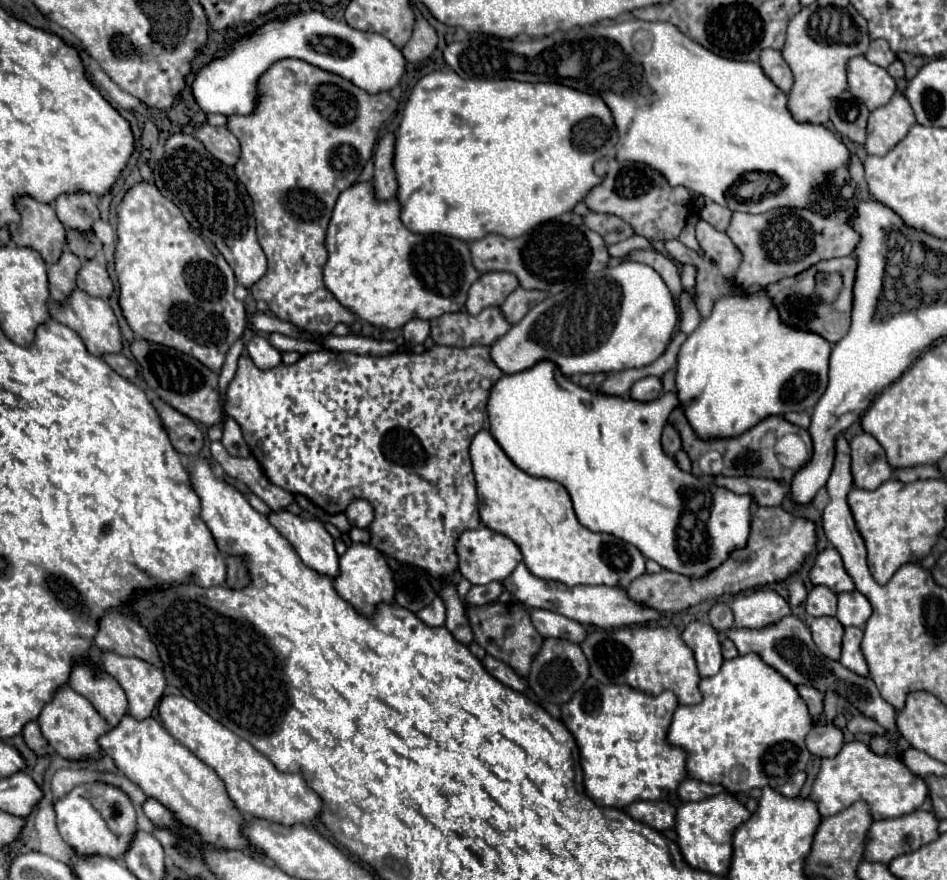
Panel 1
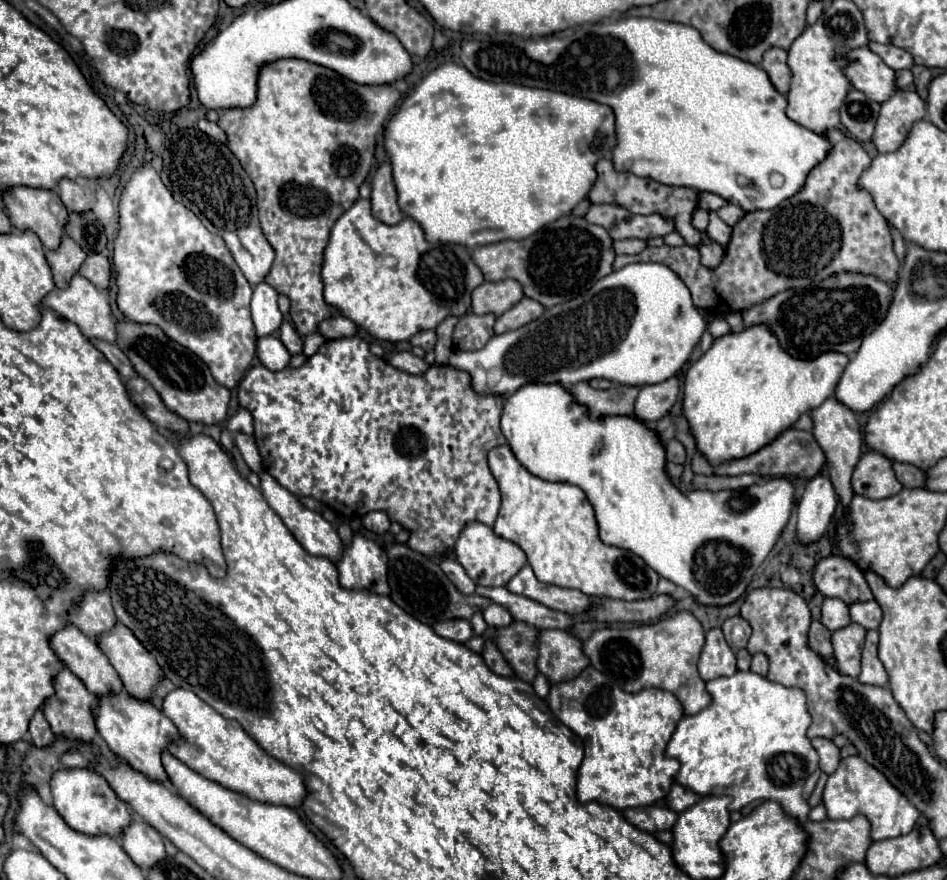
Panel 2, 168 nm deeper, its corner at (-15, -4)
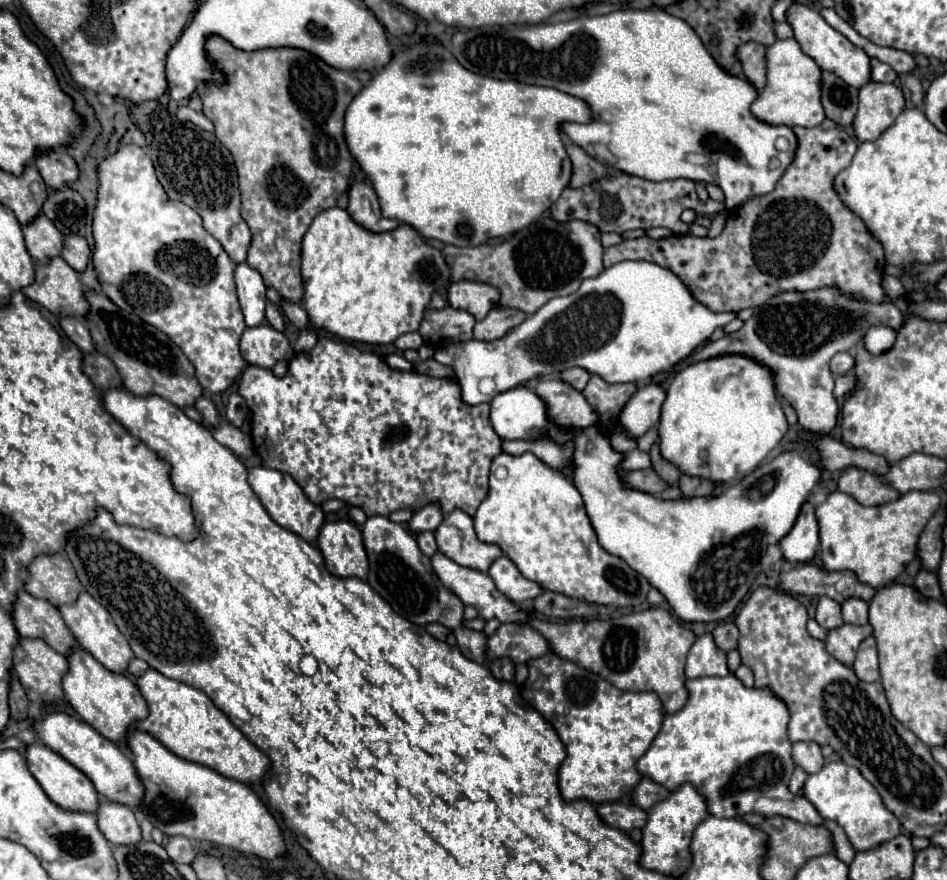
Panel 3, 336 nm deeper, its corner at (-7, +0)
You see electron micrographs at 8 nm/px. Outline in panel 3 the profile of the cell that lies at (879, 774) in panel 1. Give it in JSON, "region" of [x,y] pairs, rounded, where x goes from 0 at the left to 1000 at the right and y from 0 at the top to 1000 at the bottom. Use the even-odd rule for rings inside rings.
{"region":[[[890,864],[873,866],[863,880],[856,880],[850,886],[848,898],[850,907],[863,918],[863,923],[871,932],[880,932],[886,939],[890,939],[903,966],[926,964],[928,959],[945,952],[951,945],[949,930],[937,920],[932,907],[928,905],[928,900],[924,900],[922,891],[916,884],[911,884],[911,880],[905,873],[890,868]]]}

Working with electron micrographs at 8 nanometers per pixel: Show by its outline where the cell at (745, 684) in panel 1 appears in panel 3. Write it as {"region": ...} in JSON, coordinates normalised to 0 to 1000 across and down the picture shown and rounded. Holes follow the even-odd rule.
{"region":[[[776,766],[768,768],[742,768],[725,773],[728,793],[721,807],[704,811],[698,832],[690,841],[687,850],[673,864],[673,875],[696,889],[698,893],[713,898],[721,891],[732,891],[744,907],[751,927],[776,930],[785,925],[804,925],[808,930],[827,927],[850,936],[869,936],[869,930],[861,916],[848,907],[833,900],[833,886],[839,875],[835,859],[835,841],[831,839],[833,809],[825,793],[820,793],[814,782],[789,782]]]}

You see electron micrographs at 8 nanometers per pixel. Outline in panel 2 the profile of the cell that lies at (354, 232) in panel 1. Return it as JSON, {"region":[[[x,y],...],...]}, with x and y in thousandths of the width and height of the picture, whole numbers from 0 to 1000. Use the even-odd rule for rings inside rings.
{"region":[[[377,227],[369,241],[362,241],[350,259],[347,275],[341,284],[341,339],[345,348],[375,366],[377,373],[409,389],[432,386],[445,375],[457,375],[472,359],[489,359],[497,348],[497,332],[510,320],[510,311],[497,295],[493,282],[483,277],[455,277],[449,273],[445,257],[428,248],[419,257],[409,257],[392,245],[392,230]]]}

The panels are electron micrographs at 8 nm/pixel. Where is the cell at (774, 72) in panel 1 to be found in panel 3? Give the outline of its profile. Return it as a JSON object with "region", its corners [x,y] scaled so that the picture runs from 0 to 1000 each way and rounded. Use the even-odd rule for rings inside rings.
{"region":[[[787,48],[778,57],[778,64],[785,73],[785,82],[787,82],[789,91],[793,91],[801,105],[810,95],[810,66],[808,66],[808,59],[810,59],[810,55],[806,50],[797,50],[797,48]]]}

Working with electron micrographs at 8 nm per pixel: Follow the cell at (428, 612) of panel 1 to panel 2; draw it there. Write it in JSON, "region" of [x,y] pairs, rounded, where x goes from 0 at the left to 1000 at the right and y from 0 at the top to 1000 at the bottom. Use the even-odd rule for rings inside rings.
{"region":[[[470,705],[470,707],[461,707],[461,709],[457,711],[457,716],[459,716],[464,723],[468,723],[468,725],[472,725],[472,727],[478,727],[478,730],[485,730],[485,732],[489,732],[489,730],[493,730],[497,723],[502,723],[495,705]]]}

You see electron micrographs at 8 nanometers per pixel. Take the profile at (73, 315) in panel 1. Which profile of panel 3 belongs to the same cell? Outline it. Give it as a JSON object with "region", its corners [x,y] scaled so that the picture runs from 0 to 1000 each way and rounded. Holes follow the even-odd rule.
{"region":[[[56,293],[50,302],[39,300],[37,320],[24,327],[24,334],[48,348],[58,359],[92,359],[92,341],[88,341],[88,323],[83,311],[67,295]]]}

